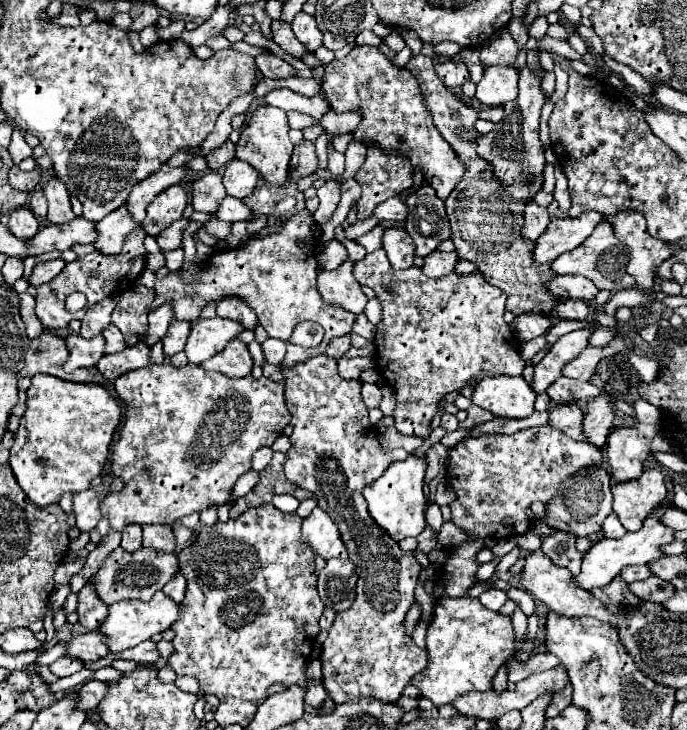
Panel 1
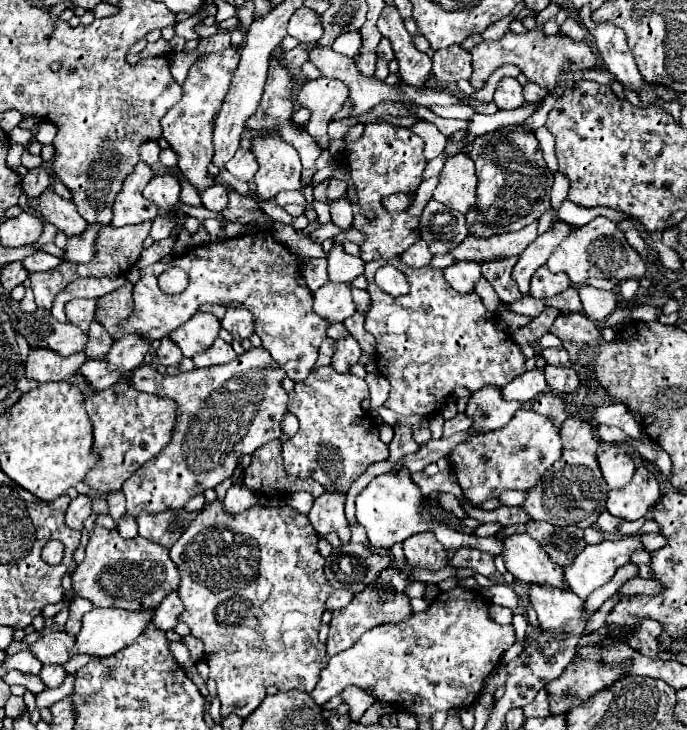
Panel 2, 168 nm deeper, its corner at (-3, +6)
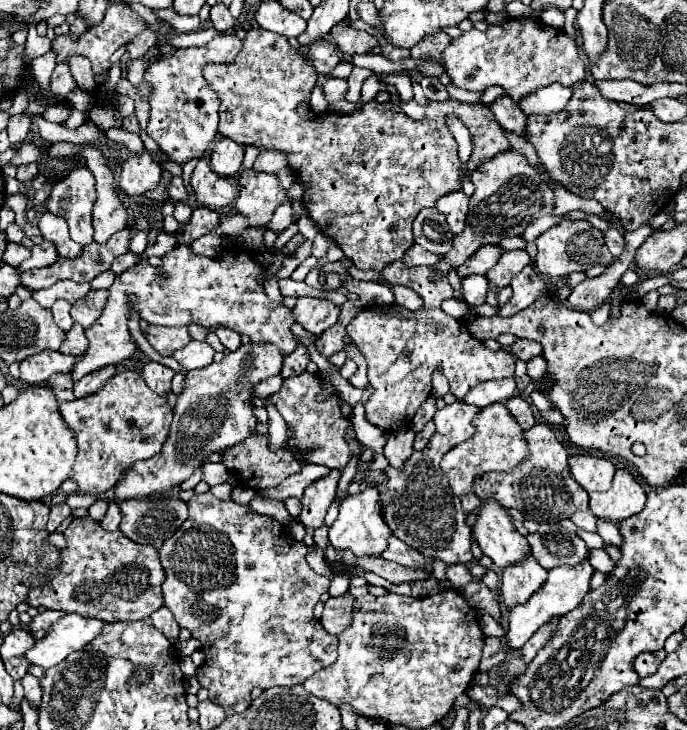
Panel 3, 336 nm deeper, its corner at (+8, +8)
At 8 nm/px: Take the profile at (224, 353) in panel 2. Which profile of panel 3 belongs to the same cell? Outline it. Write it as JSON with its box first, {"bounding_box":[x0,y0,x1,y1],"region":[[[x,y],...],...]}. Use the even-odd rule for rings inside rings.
{"bounding_box":[173,341,213,369],"region":[[[191,341],[187,347],[173,353],[173,357],[181,363],[185,369],[197,369],[207,367],[213,363],[213,347],[207,341]]]}

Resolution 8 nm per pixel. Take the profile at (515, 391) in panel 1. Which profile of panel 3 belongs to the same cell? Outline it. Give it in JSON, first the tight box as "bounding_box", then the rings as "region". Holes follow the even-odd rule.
{"bounding_box":[375,401,481,565],"region":[[[463,401],[445,405],[433,417],[437,431],[429,439],[427,447],[415,451],[405,461],[403,471],[387,467],[387,475],[389,475],[387,483],[375,483],[381,491],[381,507],[385,507],[385,521],[389,523],[393,535],[405,541],[409,547],[425,551],[425,555],[435,555],[437,559],[449,565],[473,561],[471,527],[465,525],[465,513],[461,509],[461,501],[449,491],[449,483],[439,467],[439,461],[449,449],[475,435],[473,419],[479,413],[481,413],[479,407],[471,407]]]}

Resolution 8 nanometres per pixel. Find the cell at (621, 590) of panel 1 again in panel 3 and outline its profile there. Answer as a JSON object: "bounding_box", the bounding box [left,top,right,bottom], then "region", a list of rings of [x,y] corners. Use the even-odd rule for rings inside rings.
{"bounding_box":[635,649,667,677],"region":[[[663,649],[659,651],[645,651],[641,655],[635,657],[635,671],[639,677],[649,677],[653,675],[653,671],[657,671],[657,667],[663,663],[663,659],[667,657],[667,653]]]}

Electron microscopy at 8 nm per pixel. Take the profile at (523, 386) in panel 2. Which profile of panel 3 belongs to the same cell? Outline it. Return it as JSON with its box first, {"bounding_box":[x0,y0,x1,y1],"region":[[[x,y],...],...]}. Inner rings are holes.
{"bounding_box":[463,377,517,407],"region":[[[515,377],[485,381],[485,383],[479,383],[477,387],[473,387],[473,391],[469,391],[469,395],[463,401],[469,405],[475,405],[475,407],[487,407],[491,403],[505,403],[507,399],[511,399],[515,395],[515,389],[517,389]]]}

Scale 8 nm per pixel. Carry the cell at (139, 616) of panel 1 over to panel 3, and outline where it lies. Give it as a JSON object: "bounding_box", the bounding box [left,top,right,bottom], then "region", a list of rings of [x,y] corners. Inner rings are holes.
{"bounding_box":[27,613,105,667],"region":[[[69,613],[59,619],[41,641],[27,651],[27,659],[39,667],[53,667],[65,661],[71,653],[87,647],[95,637],[101,635],[105,621],[83,617],[79,613]]]}

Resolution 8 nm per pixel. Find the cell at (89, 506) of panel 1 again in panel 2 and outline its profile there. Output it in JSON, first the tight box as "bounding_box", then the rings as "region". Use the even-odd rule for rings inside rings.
{"bounding_box":[64,495,92,529],"region":[[[78,495],[76,499],[70,501],[68,511],[66,511],[66,519],[64,523],[68,523],[70,529],[82,529],[82,521],[92,513],[92,499],[88,495]]]}

